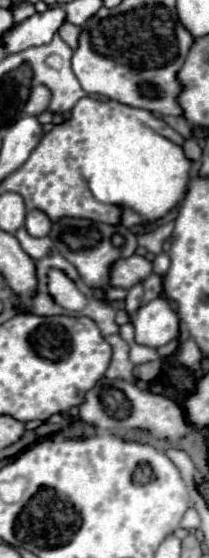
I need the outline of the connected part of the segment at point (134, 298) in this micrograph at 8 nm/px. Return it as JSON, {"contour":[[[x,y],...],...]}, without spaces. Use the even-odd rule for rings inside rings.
{"contour":[[[137,284],[133,286],[129,292],[127,292],[127,298],[125,298],[125,312],[129,318],[133,318],[141,306],[141,296],[143,296],[143,286]]]}

